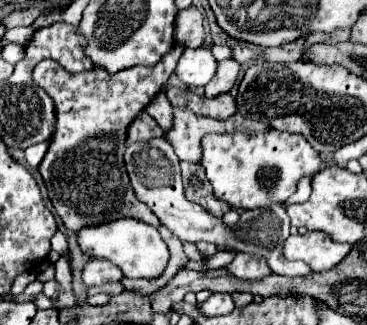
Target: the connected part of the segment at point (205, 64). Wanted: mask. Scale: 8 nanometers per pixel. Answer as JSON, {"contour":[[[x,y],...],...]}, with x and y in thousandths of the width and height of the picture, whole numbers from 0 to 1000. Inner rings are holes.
{"contour":[[[559,142],[540,151],[501,151],[480,206],[480,231],[518,274],[561,262],[583,237],[583,225],[589,225],[589,182],[578,157]]]}

